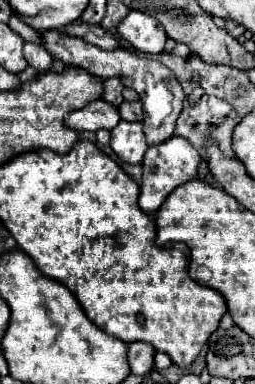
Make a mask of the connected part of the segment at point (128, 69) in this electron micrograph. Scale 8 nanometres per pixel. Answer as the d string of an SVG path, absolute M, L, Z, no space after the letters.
M43 31L43 47L59 57L65 65L79 67L89 71L91 75L99 79L109 79L109 77L119 77L125 87L131 87L137 91L141 103L143 103L143 133L147 137L147 145L157 145L173 137L175 121L181 113L185 93L179 85L179 81L173 77L173 73L161 63L151 57L141 57L135 53L129 53L125 49L115 49L115 51L103 51L91 43L85 43L83 39L71 39L69 35L63 35L59 31Z

